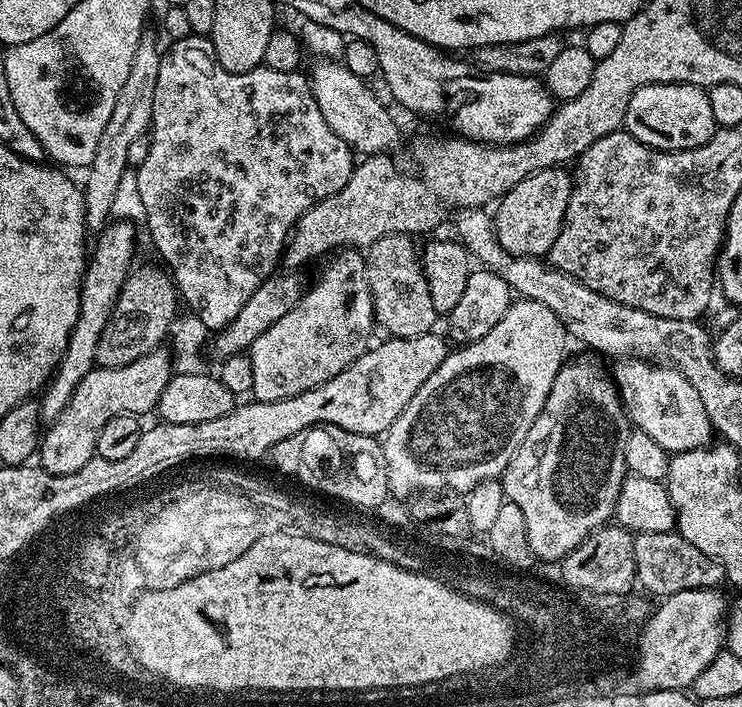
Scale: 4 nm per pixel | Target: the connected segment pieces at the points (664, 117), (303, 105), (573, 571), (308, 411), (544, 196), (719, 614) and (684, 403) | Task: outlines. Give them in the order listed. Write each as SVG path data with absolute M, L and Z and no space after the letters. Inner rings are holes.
M651 84L634 90L626 106L624 128L638 142L663 152L702 146L716 133L718 125L710 111L710 98L696 84Z
M187 36L181 40L173 40L167 45L166 51L161 55L160 65L158 66L158 82L154 85L154 114L152 115L152 126L150 129L149 153L146 162L135 169L138 178L139 196L142 197L145 207L145 221L148 226L148 236L152 239L152 244L156 247L156 252L165 260L167 271L170 273L181 301L184 300L189 304L191 315L201 319L208 330L219 330L224 325L234 322L234 318L238 314L238 310L242 310L242 306L246 306L246 298L250 298L250 294L254 294L254 290L258 290L258 286L262 286L262 282L269 279L277 271L278 265L281 263L284 255L284 246L288 242L289 235L300 220L302 214L306 214L306 210L310 210L313 204L318 200L325 200L328 196L338 194L338 190L342 190L342 186L346 186L346 182L350 182L350 174L354 167L354 153L352 148L346 142L342 142L342 138L338 138L338 134L334 134L334 130L330 130L330 126L326 126L326 118L322 118L322 110L318 110L318 102L312 93L312 86L307 75L303 76L303 71L283 72L282 70L270 70L266 67L258 67L249 72L227 72L225 68L218 63L216 57L212 55L211 39L202 36Z
M609 522L602 528L590 533L569 556L562 561L564 580L577 593L597 592L601 596L627 596L636 584L636 567L634 566L633 533L621 528L615 522Z
M430 331L414 338L384 338L377 348L376 345L369 347L354 363L346 366L342 374L334 374L334 378L302 394L294 394L294 398L282 398L278 402L253 399L252 404L240 402L230 414L210 418L210 422L156 422L153 428L145 427L132 454L116 461L116 483L137 480L150 466L161 462L176 466L191 461L194 448L198 448L199 454L204 456L202 458L233 456L236 460L260 460L264 456L265 459L282 438L290 438L290 434L298 434L298 430L306 430L315 424L338 426L350 430L350 434L383 437L410 398L422 390L422 382L426 382L426 378L430 378L447 358L449 341L443 335L436 335L435 331Z
M567 167L547 168L530 174L530 178L518 182L514 190L501 196L494 208L494 223L502 250L511 256L547 257L564 225L573 183L573 173Z
M699 588L698 590L678 590L678 594L673 596L663 597L659 601L660 604L655 605L654 611L642 624L638 635L642 638L643 655L641 655L641 668L638 675L642 677L642 683L645 687L658 687L658 690L688 690L691 689L692 684L698 678L698 674L702 674L702 670L706 670L706 666L710 666L710 662L714 662L714 658L725 647L726 644L726 604L724 608L724 600L719 596L719 591L716 588Z
M624 358L614 371L616 390L620 393L620 400L624 404L631 427L637 432L650 434L658 446L662 446L669 454L706 448L714 440L714 429L710 418L706 414L706 406L702 406L702 398L698 398L698 390L690 386L690 382L677 368L671 366L653 366L649 361L639 358Z

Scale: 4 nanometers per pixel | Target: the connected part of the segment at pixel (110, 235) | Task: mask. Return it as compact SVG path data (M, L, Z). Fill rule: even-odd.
M113 219L107 226L95 237L96 249L91 249L90 259L84 265L84 280L80 284L80 313L78 322L74 322L74 330L70 334L70 342L58 362L55 372L53 372L47 384L44 385L39 393L40 418L41 421L51 422L66 410L66 402L74 396L74 390L78 390L78 382L90 374L90 370L97 367L96 355L98 354L98 342L102 338L102 330L106 330L106 322L110 322L110 314L114 314L114 306L118 302L118 294L126 282L128 273L133 271L134 263L132 259L136 256L136 230L137 225L129 220Z

